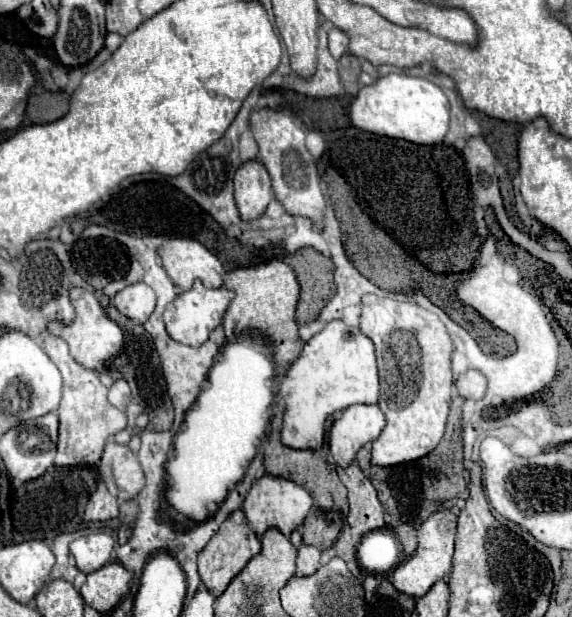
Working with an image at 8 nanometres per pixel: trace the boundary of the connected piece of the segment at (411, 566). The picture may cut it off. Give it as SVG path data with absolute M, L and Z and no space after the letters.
M438 510L430 514L430 518L420 526L418 530L418 550L404 560L404 564L398 564L398 568L392 572L392 584L396 590L420 598L424 596L434 582L442 580L450 574L452 564L452 552L454 552L454 536L456 536L456 516L450 510Z

